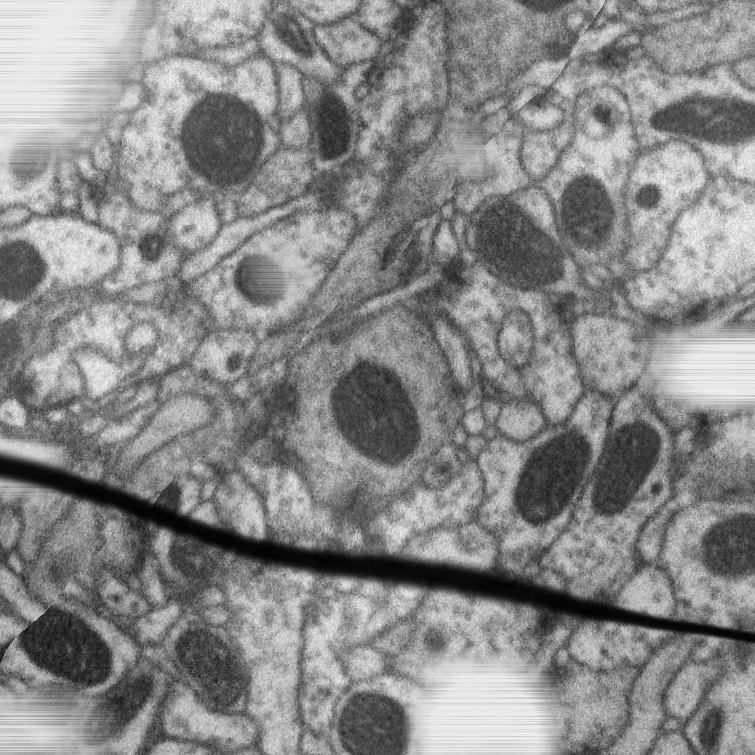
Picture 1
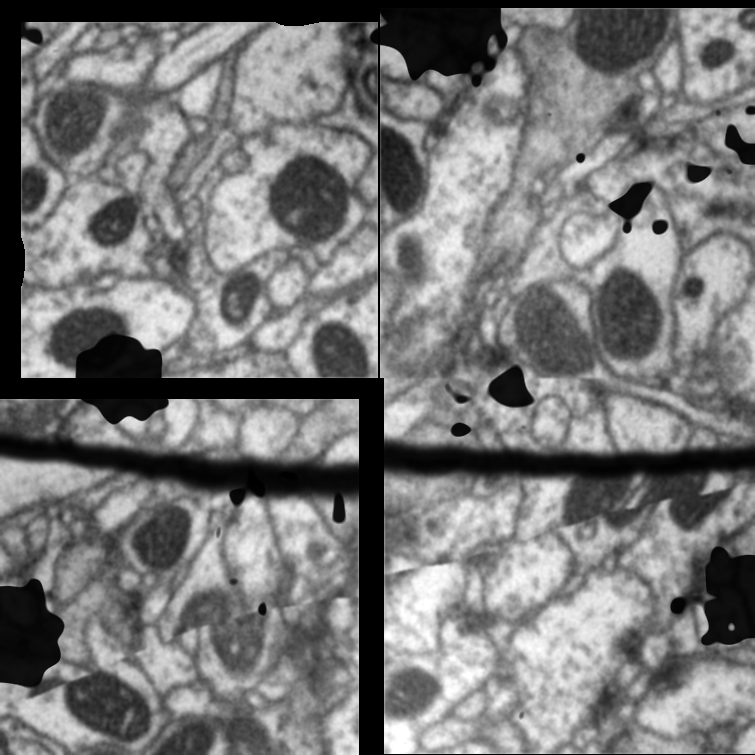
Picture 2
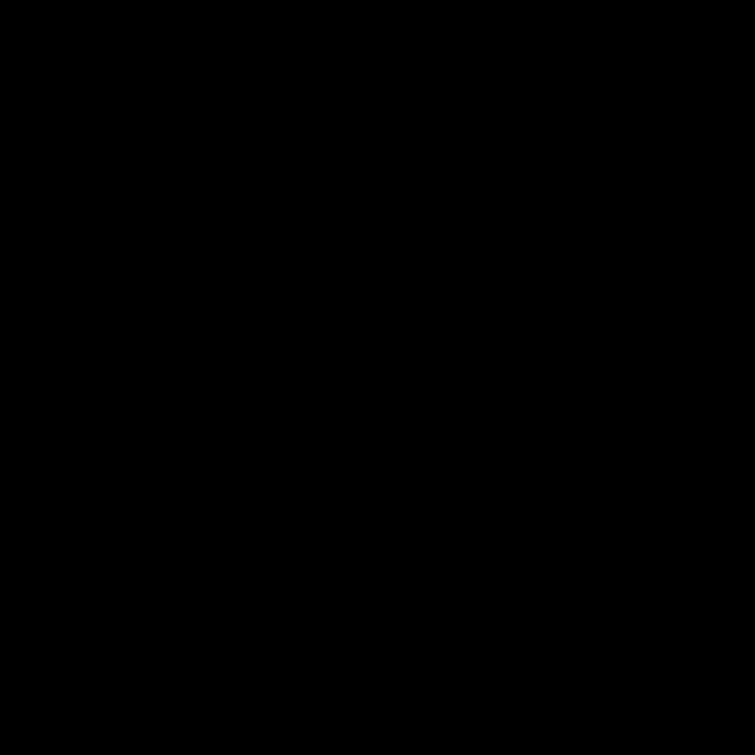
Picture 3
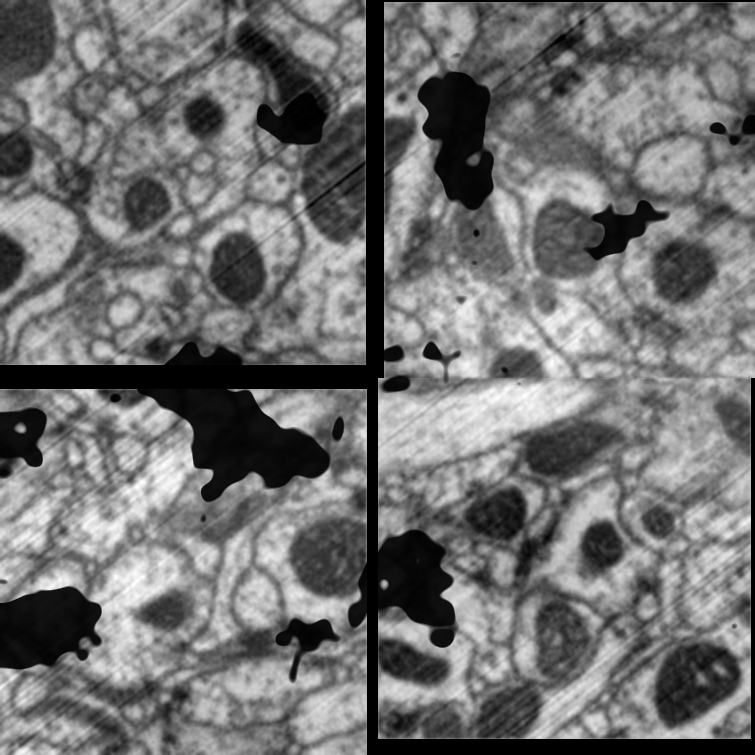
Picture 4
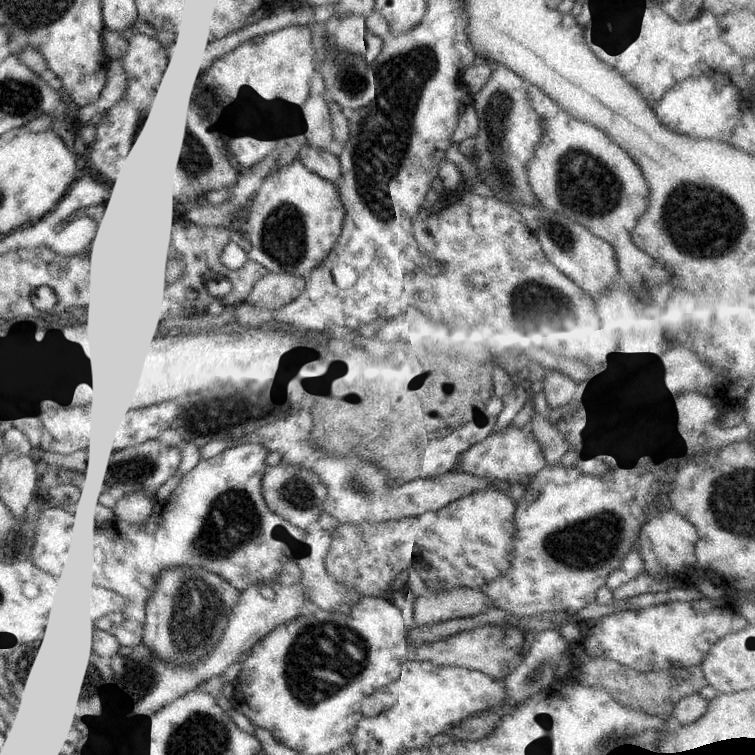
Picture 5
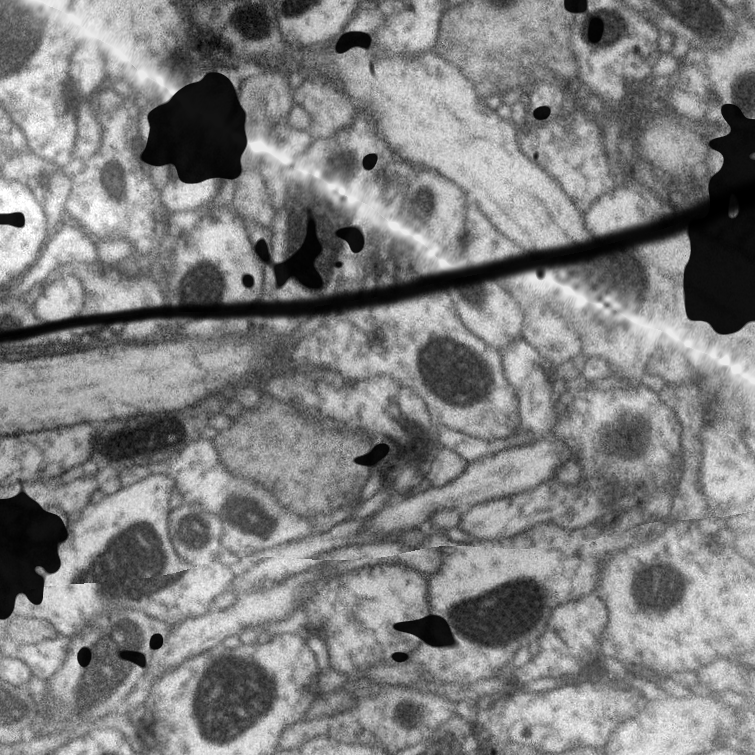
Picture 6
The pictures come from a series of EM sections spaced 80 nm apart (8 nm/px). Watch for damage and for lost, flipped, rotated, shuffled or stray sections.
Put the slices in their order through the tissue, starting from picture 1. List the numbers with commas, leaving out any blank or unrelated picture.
1, 2, 4, 5, 6

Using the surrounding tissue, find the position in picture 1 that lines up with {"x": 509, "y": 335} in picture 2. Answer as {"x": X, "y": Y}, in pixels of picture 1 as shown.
{"x": 471, "y": 237}

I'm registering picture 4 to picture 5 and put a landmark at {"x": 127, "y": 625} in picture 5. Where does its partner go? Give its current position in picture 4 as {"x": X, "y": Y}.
{"x": 494, "y": 667}

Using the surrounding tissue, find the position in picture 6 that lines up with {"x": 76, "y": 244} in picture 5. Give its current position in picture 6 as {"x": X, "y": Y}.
{"x": 55, "y": 309}

